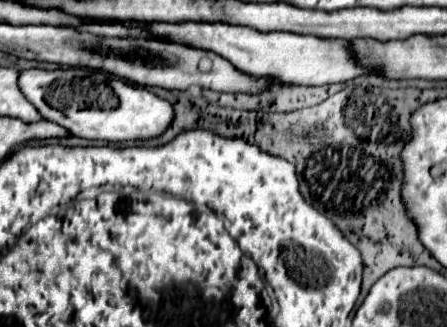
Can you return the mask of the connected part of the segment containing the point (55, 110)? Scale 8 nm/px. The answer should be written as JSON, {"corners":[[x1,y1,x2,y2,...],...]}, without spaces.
{"corners":[[56,68,22,70,18,76,18,88,42,112,44,120,68,128,68,132,86,140,148,140,160,136,172,120,170,102,154,96,144,88,134,88,124,80,110,76,102,70,90,68]]}

